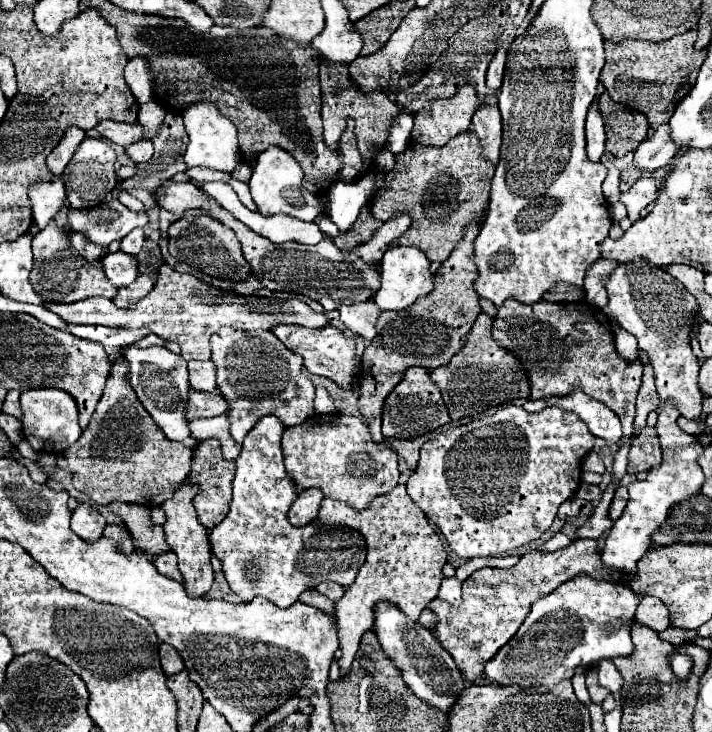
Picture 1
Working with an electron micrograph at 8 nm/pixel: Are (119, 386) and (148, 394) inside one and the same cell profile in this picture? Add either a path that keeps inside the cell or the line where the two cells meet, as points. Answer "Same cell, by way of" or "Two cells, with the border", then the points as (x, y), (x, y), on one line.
Two cells, with the border (121, 353), (129, 366), (128, 380), (131, 382), (139, 401), (145, 406), (157, 427), (161, 429), (167, 439), (193, 448)

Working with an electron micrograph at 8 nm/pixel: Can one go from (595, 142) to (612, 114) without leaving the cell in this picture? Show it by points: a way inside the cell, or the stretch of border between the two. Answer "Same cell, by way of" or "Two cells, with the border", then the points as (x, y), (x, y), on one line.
Two cells, with the border (597, 100), (601, 115), (603, 116), (604, 126), (606, 129), (606, 153)

